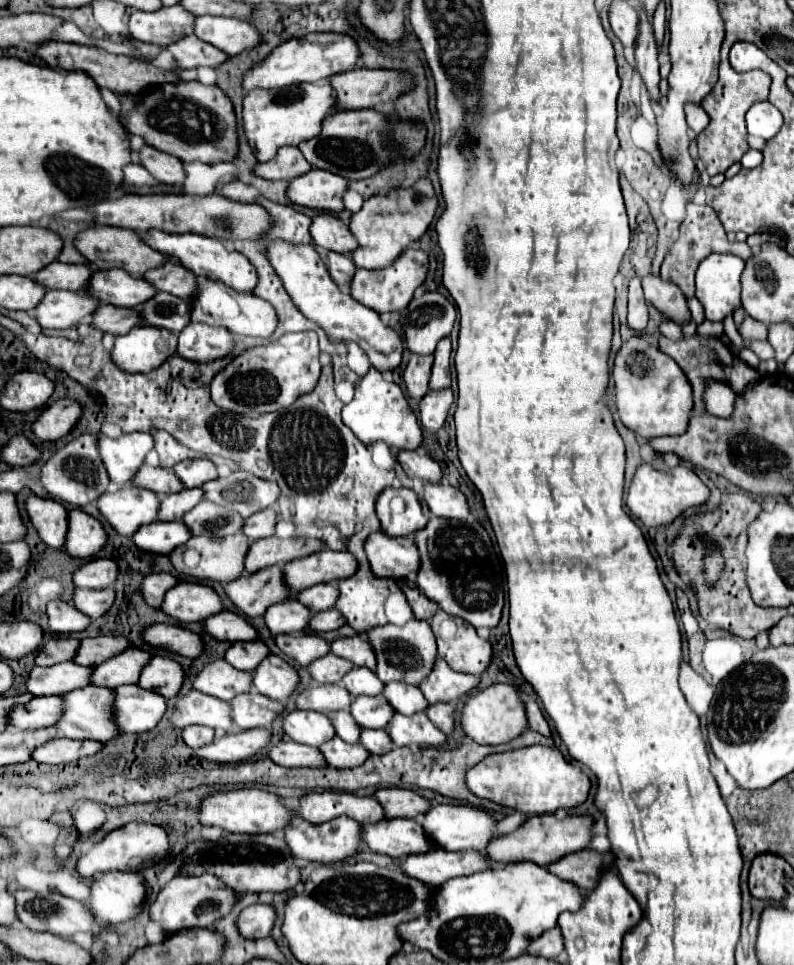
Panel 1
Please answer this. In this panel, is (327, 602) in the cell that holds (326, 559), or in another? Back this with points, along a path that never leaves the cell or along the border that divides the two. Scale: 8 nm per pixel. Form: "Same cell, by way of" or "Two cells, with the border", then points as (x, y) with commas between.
Two cells, with the border (297, 594), (305, 590), (305, 588), (310, 588), (315, 584), (329, 582), (334, 582), (337, 584)

